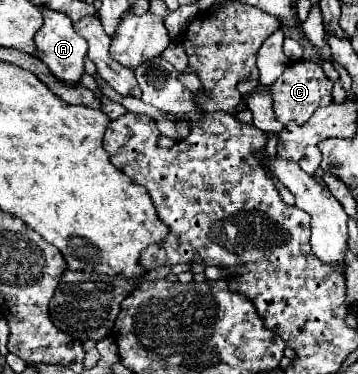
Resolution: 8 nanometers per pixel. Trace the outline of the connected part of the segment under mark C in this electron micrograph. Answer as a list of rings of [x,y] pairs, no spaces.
[[[297,61],[297,63],[291,63],[289,67],[285,67],[283,75],[269,87],[271,89],[271,97],[273,97],[273,111],[275,111],[275,117],[277,121],[281,123],[289,123],[289,121],[295,121],[299,125],[307,123],[307,119],[323,105],[331,103],[331,89],[333,89],[333,83],[325,77],[323,69],[313,63],[313,61]]]

